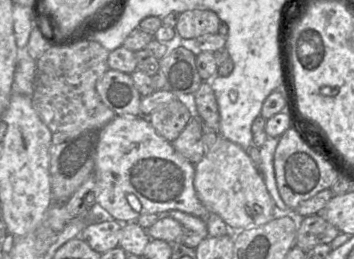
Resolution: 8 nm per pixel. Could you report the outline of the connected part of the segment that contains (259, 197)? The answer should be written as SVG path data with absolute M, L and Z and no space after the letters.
M221 136L195 164L194 189L201 203L220 216L232 232L264 225L274 217L274 202L261 172L242 147Z

